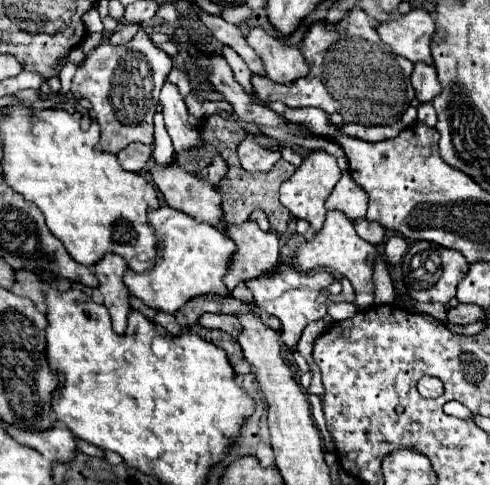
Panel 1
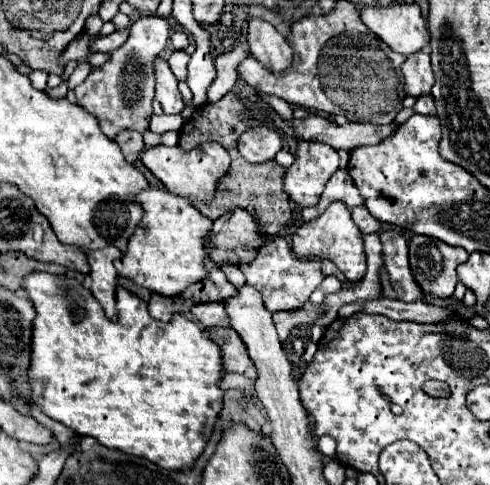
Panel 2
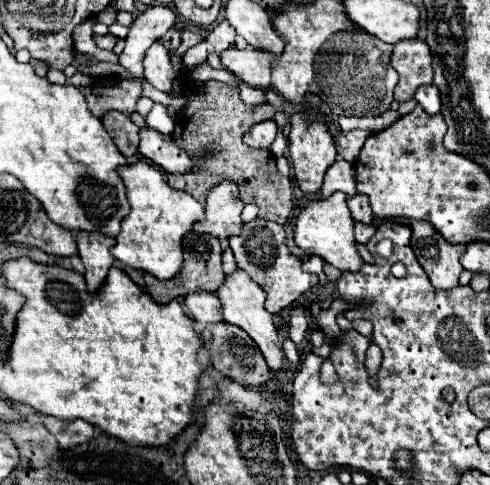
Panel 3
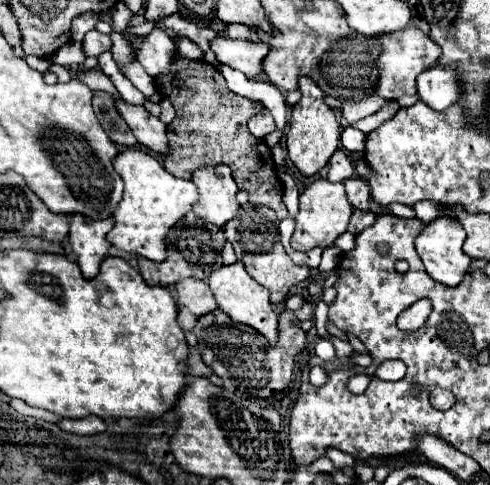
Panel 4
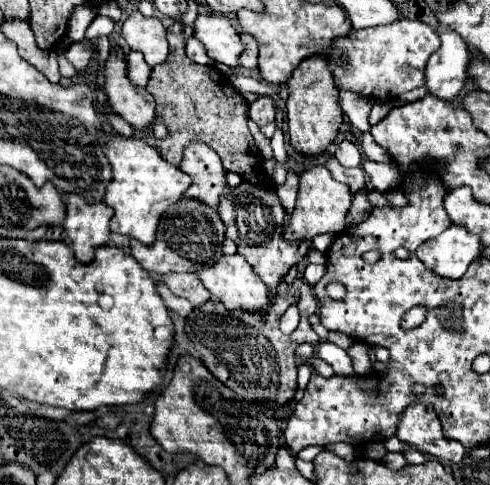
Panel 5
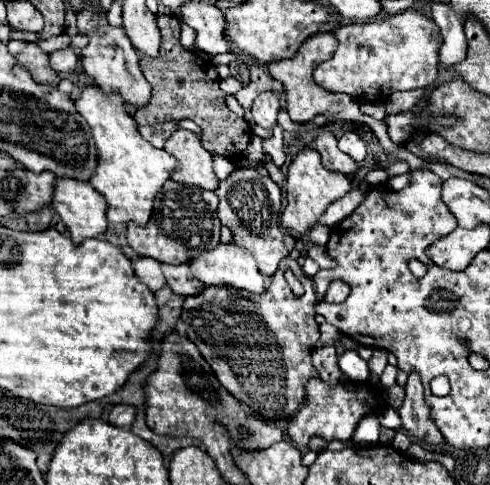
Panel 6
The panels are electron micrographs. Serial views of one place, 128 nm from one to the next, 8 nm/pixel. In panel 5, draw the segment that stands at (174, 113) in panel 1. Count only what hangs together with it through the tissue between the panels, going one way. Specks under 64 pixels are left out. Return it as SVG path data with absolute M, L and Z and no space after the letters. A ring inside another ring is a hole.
M132 12L122 24L122 36L130 50L144 54L150 68L162 64L168 56L166 28L158 18L144 18L140 12Z

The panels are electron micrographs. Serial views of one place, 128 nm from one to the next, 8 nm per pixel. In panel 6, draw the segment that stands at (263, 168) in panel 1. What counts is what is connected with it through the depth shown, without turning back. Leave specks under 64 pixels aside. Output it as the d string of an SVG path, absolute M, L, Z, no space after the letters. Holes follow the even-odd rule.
M262 92L254 104L252 104L252 120L262 126L272 130L276 126L276 114L280 110L280 98L274 92Z

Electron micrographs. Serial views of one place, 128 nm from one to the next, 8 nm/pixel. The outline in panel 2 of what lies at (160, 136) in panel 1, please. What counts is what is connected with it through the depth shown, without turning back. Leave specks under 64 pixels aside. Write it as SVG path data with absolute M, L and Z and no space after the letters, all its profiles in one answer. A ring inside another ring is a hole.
M160 114L160 116L152 116L150 128L156 134L164 134L164 132L170 132L174 128L182 128L182 124L184 124L182 116L166 116L166 114Z

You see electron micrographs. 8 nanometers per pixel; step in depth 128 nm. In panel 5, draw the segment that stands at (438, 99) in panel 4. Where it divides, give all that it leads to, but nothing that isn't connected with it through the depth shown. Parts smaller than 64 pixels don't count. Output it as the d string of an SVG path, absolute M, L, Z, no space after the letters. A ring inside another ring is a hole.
M438 28L438 34L442 46L432 54L426 64L426 88L432 96L440 100L454 100L468 80L466 70L470 62L470 50L464 40L456 36L456 32Z

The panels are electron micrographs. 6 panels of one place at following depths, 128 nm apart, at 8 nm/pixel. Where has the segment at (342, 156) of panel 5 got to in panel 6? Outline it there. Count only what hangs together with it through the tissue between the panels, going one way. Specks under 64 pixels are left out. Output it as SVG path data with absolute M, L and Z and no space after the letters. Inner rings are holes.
M354 130L344 132L344 136L338 140L338 148L340 152L348 154L354 162L362 162L366 158L366 144Z

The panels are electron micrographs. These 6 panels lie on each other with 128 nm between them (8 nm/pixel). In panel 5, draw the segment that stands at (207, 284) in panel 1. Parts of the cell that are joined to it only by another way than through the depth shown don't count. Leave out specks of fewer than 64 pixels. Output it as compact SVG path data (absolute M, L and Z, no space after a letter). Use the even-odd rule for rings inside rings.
M100 132L100 140L104 146L104 154L112 164L112 184L108 184L106 204L114 210L114 218L110 220L110 232L124 234L140 240L144 246L154 244L158 222L166 208L178 202L184 192L190 188L192 178L184 174L180 168L168 164L160 152L140 138L124 138L118 134Z

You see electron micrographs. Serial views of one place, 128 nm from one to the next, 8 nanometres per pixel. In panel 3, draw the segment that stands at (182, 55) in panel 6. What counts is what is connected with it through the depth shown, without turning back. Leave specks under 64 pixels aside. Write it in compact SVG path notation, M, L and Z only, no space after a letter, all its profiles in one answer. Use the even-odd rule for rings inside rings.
M206 82L202 86L186 88L184 92L190 100L188 106L182 108L174 118L174 132L172 140L184 148L186 152L200 152L200 148L212 144L220 146L222 150L212 156L212 160L200 160L200 168L196 172L190 172L188 176L168 176L168 184L176 190L182 190L196 198L200 204L206 204L206 194L214 186L220 184L220 180L232 180L240 188L240 198L244 202L254 202L260 212L258 216L264 220L272 220L278 224L286 224L292 216L292 180L282 176L276 168L276 160L270 158L270 152L248 148L242 142L242 136L252 128L252 124L258 124L262 120L268 120L274 116L274 106L246 106L240 100L240 92L236 86L228 86L222 82ZM196 90L204 90L204 94L196 94Z

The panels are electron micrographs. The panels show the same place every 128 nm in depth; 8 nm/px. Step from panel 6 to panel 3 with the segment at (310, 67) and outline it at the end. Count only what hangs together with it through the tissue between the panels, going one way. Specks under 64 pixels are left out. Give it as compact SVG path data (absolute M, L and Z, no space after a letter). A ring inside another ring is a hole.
M312 108L308 112L295 113L290 116L290 134L288 134L288 150L290 160L294 166L294 178L304 194L316 194L322 186L326 170L336 160L336 148L332 144L332 136L322 120L312 120L314 114L320 114L318 108Z

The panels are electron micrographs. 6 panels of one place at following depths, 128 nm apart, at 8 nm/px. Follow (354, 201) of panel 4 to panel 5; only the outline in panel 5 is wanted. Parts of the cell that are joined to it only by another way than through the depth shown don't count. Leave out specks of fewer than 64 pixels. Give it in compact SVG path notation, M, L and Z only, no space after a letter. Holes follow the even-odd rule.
M334 158L328 160L326 168L332 172L334 180L348 184L350 190L352 190L352 194L356 194L356 192L360 192L360 190L366 188L366 176L364 176L362 168L342 168L340 164L336 164Z

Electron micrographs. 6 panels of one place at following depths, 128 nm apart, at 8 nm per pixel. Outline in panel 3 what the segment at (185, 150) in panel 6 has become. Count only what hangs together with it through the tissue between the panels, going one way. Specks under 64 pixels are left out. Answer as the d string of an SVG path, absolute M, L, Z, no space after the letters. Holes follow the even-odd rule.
M222 182L218 184L216 188L212 188L208 192L208 198L206 198L206 220L196 224L194 226L194 232L198 234L210 234L210 236L216 236L218 240L226 240L230 236L238 236L240 230L242 230L242 208L244 208L244 202L238 198L238 186L234 182Z

